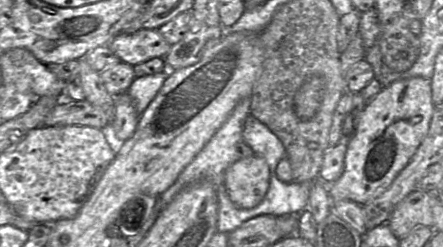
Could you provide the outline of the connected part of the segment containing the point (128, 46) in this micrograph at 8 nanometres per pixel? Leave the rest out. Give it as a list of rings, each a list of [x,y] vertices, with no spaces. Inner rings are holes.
[[[141,29],[132,33],[120,33],[108,46],[121,62],[135,66],[152,58],[164,58],[171,45],[158,29]]]

